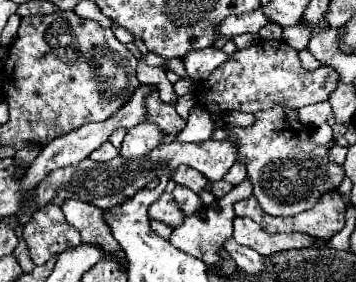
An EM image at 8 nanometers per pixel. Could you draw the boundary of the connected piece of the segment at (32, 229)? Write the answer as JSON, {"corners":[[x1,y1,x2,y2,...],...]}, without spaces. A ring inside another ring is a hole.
{"corners":[[56,204,38,208,24,224,22,236,36,266,44,264,50,256,60,254,66,248,78,246,82,240,78,230,74,230,66,218,62,218,62,210]]}

